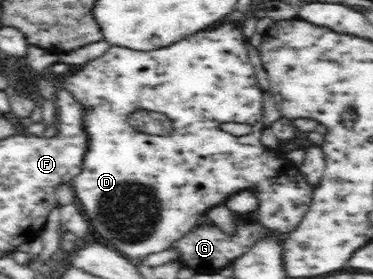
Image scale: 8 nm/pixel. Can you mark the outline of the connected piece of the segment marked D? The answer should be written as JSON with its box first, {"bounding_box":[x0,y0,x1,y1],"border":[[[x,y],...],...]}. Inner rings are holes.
{"bounding_box":[63,23,314,262],"border":[[[233,23],[221,25],[217,29],[205,29],[198,31],[195,35],[182,39],[179,43],[171,45],[171,47],[160,47],[159,49],[151,49],[147,51],[135,51],[128,47],[109,47],[107,53],[101,57],[97,57],[95,61],[87,62],[83,68],[77,70],[74,74],[66,77],[63,87],[68,89],[77,101],[81,101],[86,107],[87,124],[86,130],[90,137],[90,148],[86,151],[83,160],[83,169],[81,173],[73,180],[73,189],[75,189],[76,197],[83,206],[85,215],[89,217],[93,229],[97,235],[101,235],[107,245],[117,249],[119,252],[127,256],[134,262],[140,261],[151,253],[159,253],[165,249],[171,250],[172,247],[186,236],[198,223],[200,215],[206,213],[209,208],[213,208],[219,204],[225,204],[231,196],[243,190],[249,190],[254,187],[254,195],[258,199],[258,208],[253,211],[258,215],[260,223],[266,229],[276,229],[277,231],[286,231],[290,233],[301,223],[303,216],[307,213],[313,197],[314,185],[307,183],[302,176],[299,167],[289,165],[287,158],[279,156],[279,153],[273,149],[263,149],[261,144],[261,131],[264,129],[263,117],[265,110],[263,109],[263,87],[259,85],[259,79],[256,77],[254,66],[250,62],[241,28]],[[138,109],[147,109],[147,111],[160,112],[165,114],[173,122],[173,132],[161,136],[147,136],[141,132],[135,131],[128,123],[128,117],[132,112]],[[221,123],[247,123],[251,125],[251,133],[243,136],[231,135],[225,131],[219,130]]]}

